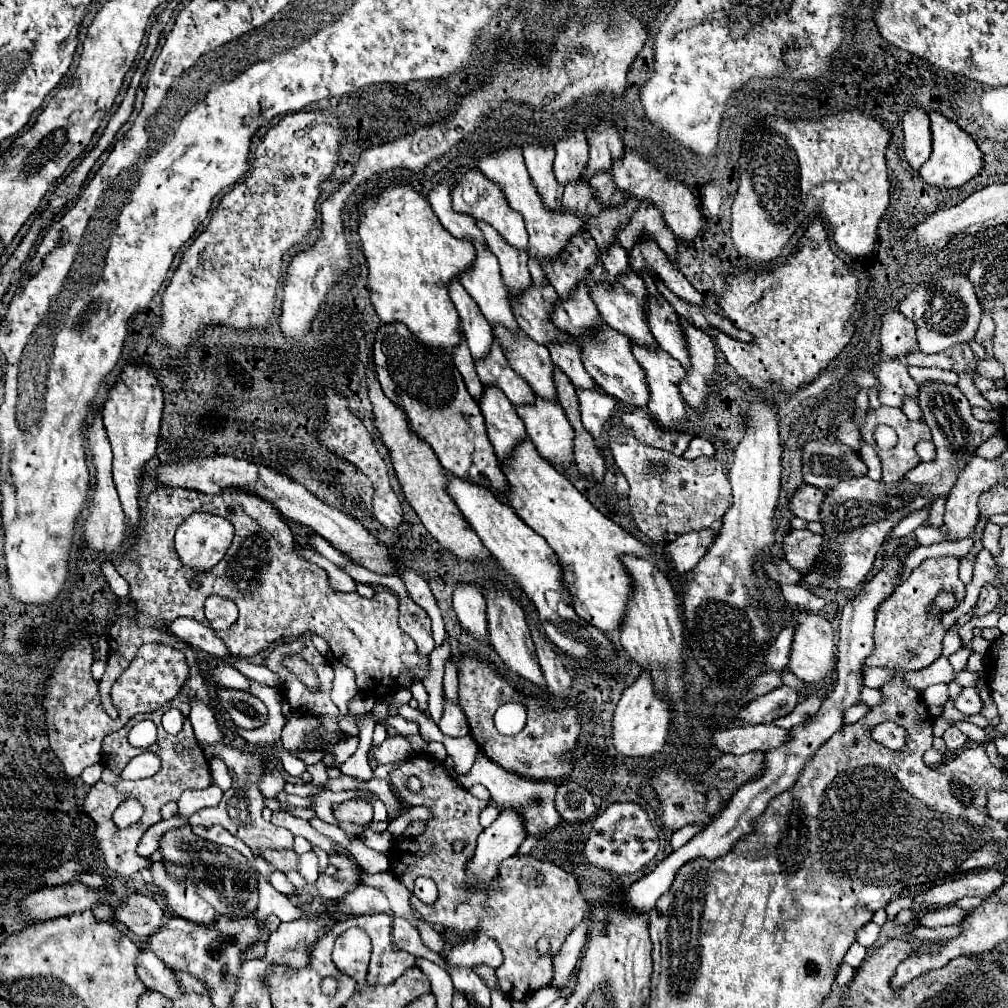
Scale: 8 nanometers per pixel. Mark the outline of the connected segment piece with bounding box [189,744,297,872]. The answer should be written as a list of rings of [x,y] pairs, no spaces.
[[[201,744],[201,746],[203,746],[203,752],[205,752],[207,759],[219,757],[227,764],[233,784],[223,794],[221,802],[215,808],[205,808],[205,810],[193,814],[189,818],[191,826],[215,826],[215,824],[219,824],[225,830],[229,830],[231,834],[235,834],[237,838],[241,838],[255,854],[263,856],[273,868],[277,868],[281,872],[287,872],[289,868],[295,868],[297,854],[293,852],[293,834],[285,828],[275,828],[273,824],[269,824],[261,818],[261,812],[265,808],[265,796],[259,790],[259,782],[261,782],[263,774],[267,774],[271,768],[277,766],[279,758],[275,756],[275,752],[267,746],[257,746],[259,752],[245,752],[245,750],[223,746],[223,744],[219,744],[219,746],[217,744],[215,746]]]

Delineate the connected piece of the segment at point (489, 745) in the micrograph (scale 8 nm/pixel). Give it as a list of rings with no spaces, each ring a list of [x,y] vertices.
[[[465,656],[461,668],[459,668],[459,706],[465,712],[471,728],[473,740],[479,744],[479,748],[501,768],[515,772],[519,776],[531,778],[531,780],[561,780],[573,772],[569,752],[573,750],[577,736],[579,736],[579,712],[573,708],[563,708],[559,712],[545,710],[535,704],[531,698],[523,698],[521,702],[527,708],[527,724],[525,728],[515,736],[499,734],[493,724],[493,714],[501,704],[507,702],[519,702],[519,692],[515,692],[497,672],[493,672],[487,664],[481,664],[477,660],[471,660]]]

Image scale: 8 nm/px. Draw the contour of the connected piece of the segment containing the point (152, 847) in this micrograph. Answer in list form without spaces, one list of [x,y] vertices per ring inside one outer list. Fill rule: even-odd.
[[[173,816],[173,818],[169,818],[169,820],[161,820],[161,822],[153,824],[153,826],[143,834],[143,840],[141,840],[137,852],[139,852],[141,856],[151,856],[151,854],[159,848],[159,842],[161,842],[161,838],[165,836],[165,832],[175,830],[175,828],[181,828],[181,826],[187,826],[187,824],[189,824],[189,822],[187,822],[187,818],[183,818],[183,816]]]

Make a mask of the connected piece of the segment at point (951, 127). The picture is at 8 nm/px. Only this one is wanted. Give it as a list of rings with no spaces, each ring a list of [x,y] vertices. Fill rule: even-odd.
[[[931,112],[929,118],[931,118],[931,132],[933,132],[933,152],[931,152],[931,158],[919,170],[921,178],[937,188],[961,188],[981,172],[983,154],[973,142],[973,138],[957,124],[953,124],[939,112]]]

